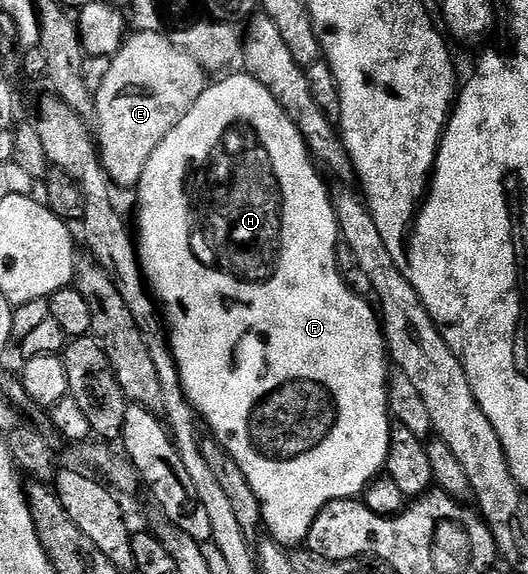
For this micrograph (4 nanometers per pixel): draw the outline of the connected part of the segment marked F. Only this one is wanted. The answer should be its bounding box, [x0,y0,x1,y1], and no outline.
[136,74,392,546]

